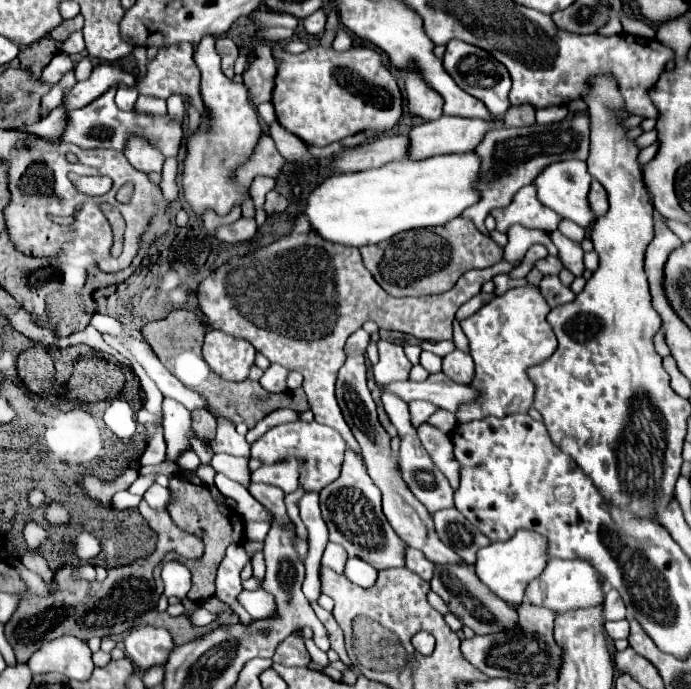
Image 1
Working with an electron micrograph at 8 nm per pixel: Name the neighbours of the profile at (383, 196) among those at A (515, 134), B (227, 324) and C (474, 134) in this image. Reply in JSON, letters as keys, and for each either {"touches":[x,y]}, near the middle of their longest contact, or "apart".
{"A":{"touches":[477,182]},"B":{"touches":[328,239]},"C":{"touches":[440,154]}}

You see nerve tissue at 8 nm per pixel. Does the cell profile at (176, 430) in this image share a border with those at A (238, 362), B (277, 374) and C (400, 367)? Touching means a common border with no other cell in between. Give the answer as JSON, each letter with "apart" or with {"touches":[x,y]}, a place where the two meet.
{"A":"apart","B":"apart","C":"apart"}

